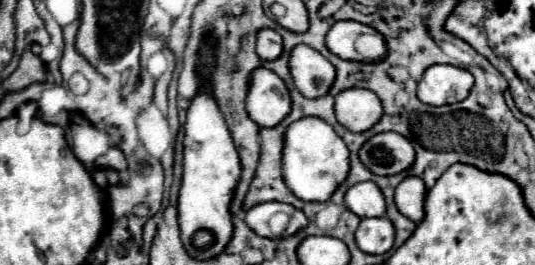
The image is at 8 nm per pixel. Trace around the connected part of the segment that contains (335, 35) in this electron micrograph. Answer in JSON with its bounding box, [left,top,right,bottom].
[325,21,375,61]

